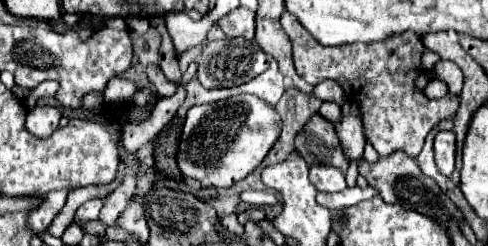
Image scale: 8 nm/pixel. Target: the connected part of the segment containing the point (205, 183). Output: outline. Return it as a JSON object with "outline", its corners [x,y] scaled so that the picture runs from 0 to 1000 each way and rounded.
{"outline":[[[484,386],[447,419],[389,435],[361,638],[365,687],[377,728],[402,728],[414,760],[475,760],[537,663],[570,565],[574,516],[578,492],[570,459],[512,386]]]}

